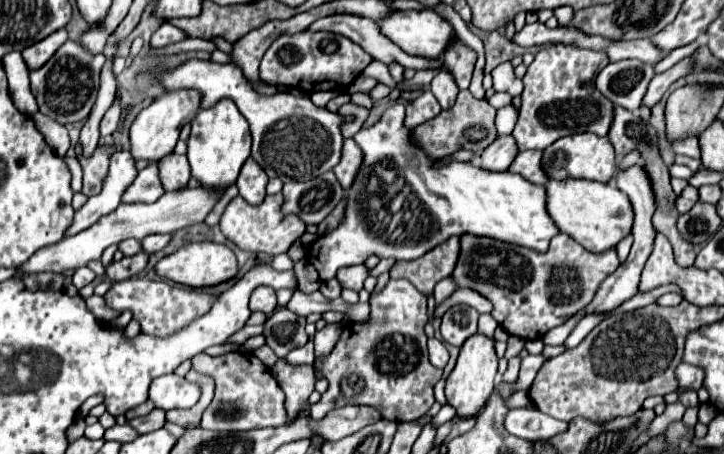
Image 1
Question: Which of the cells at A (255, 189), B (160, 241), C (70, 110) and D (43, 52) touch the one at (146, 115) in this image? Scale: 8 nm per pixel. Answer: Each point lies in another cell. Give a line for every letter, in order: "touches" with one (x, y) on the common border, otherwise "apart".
A: apart
B: apart
C: apart
D: apart

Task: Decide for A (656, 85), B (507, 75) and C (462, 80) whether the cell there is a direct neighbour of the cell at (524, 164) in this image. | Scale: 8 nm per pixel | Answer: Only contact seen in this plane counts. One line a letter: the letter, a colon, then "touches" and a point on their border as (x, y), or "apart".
A: apart
B: apart
C: apart

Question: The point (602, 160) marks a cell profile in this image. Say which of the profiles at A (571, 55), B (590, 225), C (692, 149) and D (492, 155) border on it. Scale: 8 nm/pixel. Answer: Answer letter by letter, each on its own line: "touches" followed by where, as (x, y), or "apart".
A: touches (575, 134)
B: touches (580, 178)
C: apart
D: apart

